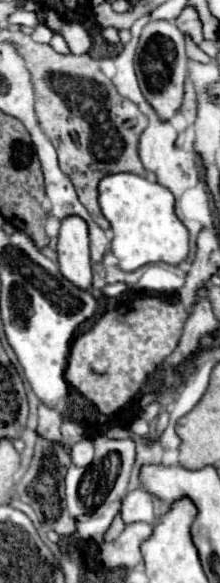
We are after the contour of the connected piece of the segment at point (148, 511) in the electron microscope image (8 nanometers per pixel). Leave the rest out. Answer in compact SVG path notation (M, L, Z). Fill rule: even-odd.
M137 488L137 490L129 492L123 498L121 516L123 516L125 524L131 524L131 522L149 522L151 524L155 520L151 494L147 490L143 490L143 488Z

